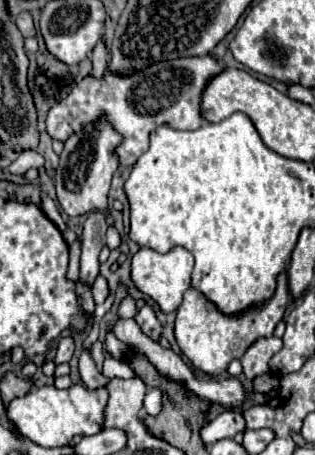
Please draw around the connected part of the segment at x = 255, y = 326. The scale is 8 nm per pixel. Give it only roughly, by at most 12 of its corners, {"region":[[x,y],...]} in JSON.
{"region":[[287,274],[265,308],[221,314],[189,288],[175,340],[195,370],[219,376],[259,338],[289,302]]}

